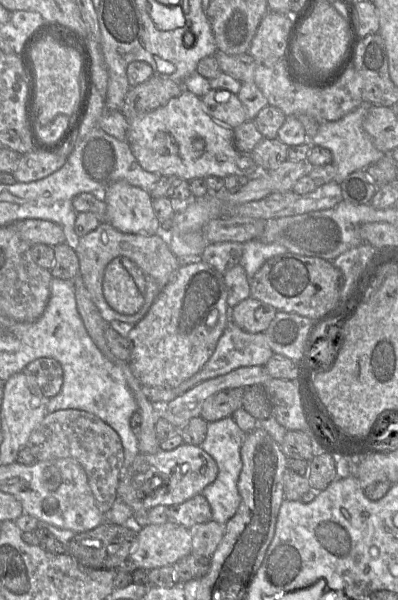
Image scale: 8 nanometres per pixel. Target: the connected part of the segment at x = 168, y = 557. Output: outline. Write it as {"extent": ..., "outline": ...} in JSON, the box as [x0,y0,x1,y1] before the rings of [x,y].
{"extent":[130,522,192,570],"outline":[[[166,522],[149,524],[137,535],[130,558],[140,569],[151,570],[173,566],[182,557],[192,553],[192,530]]]}

